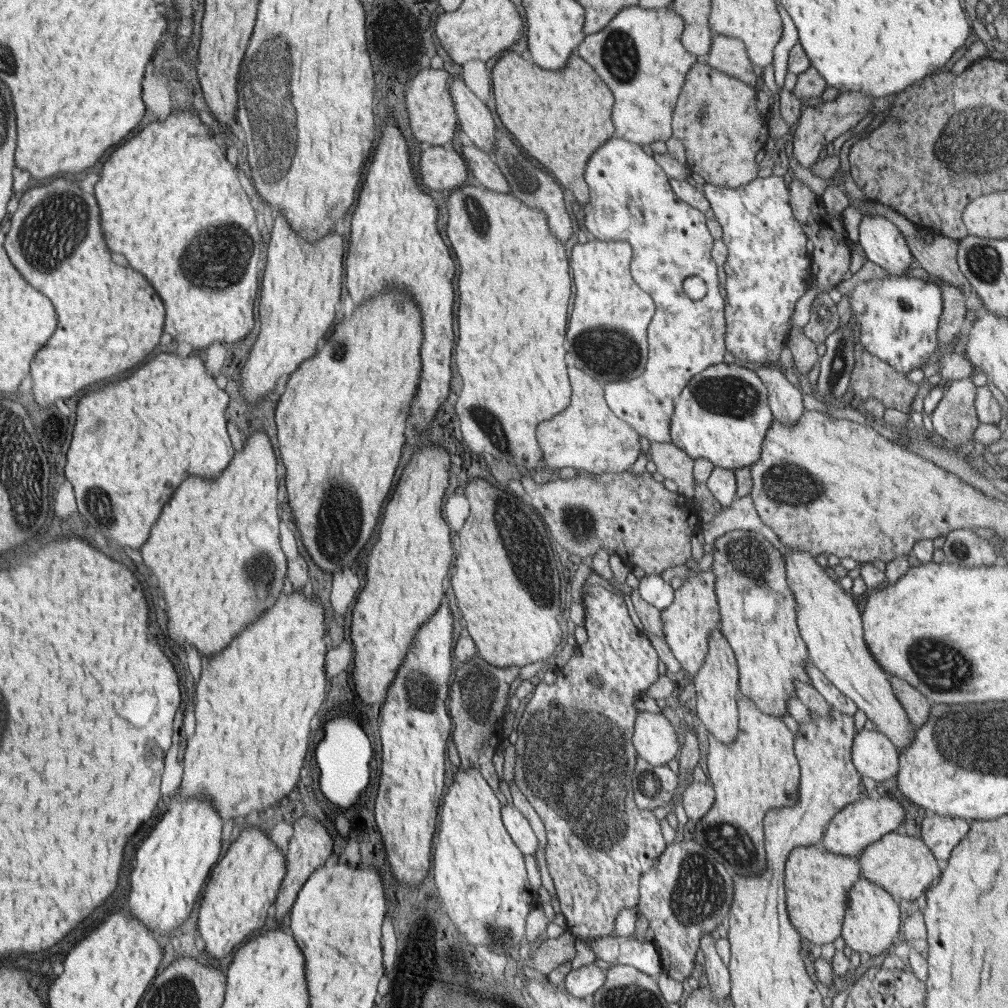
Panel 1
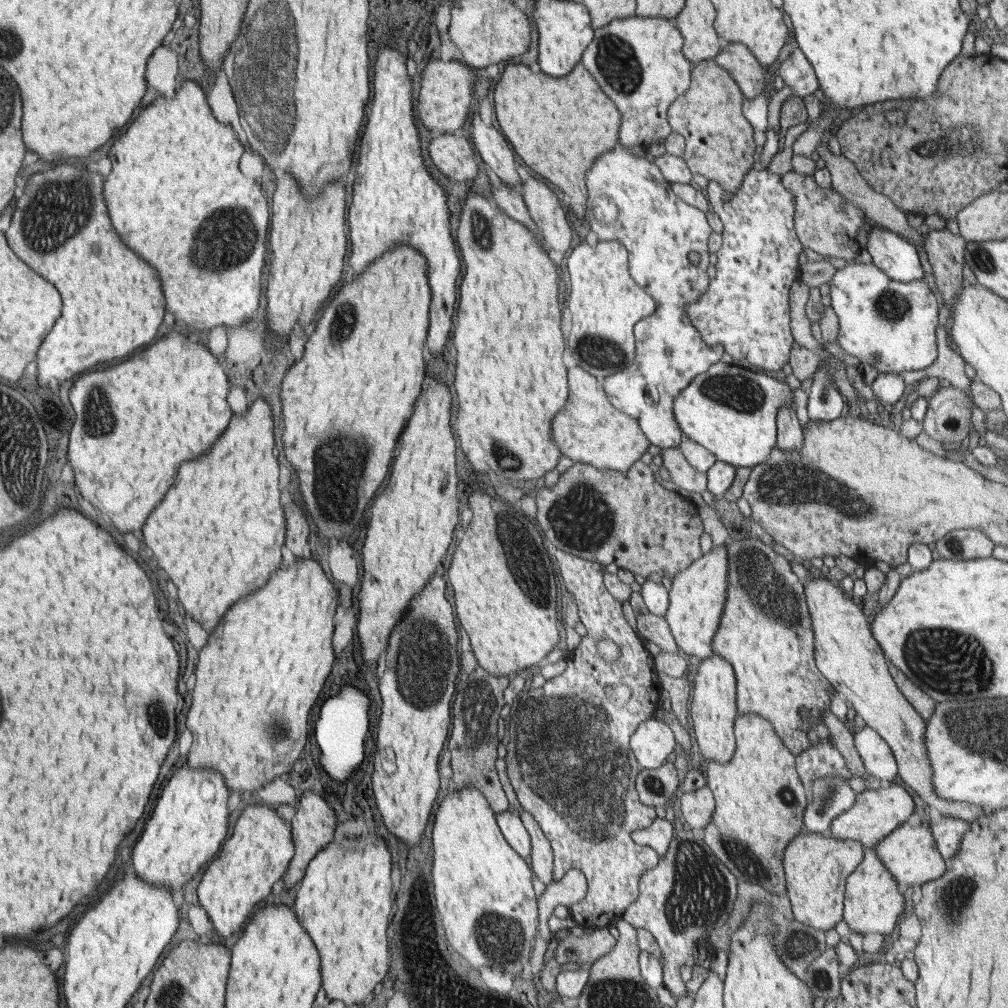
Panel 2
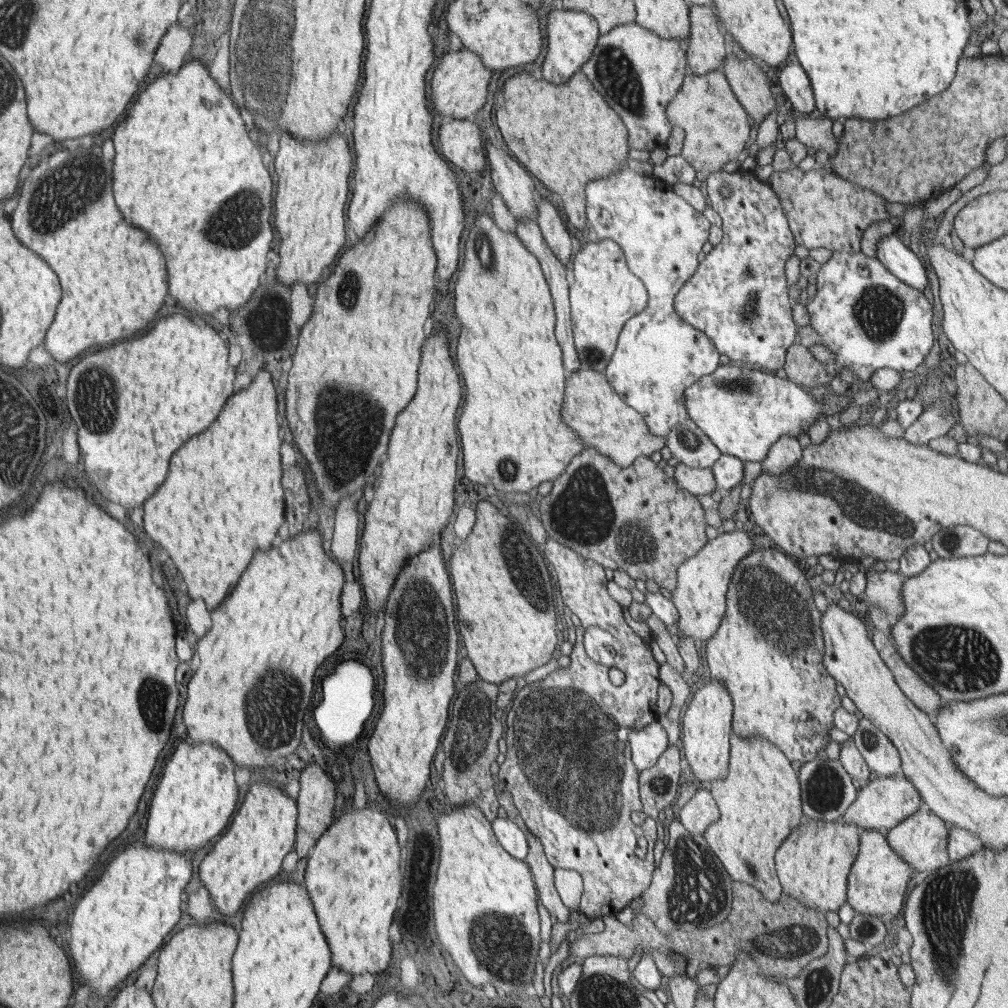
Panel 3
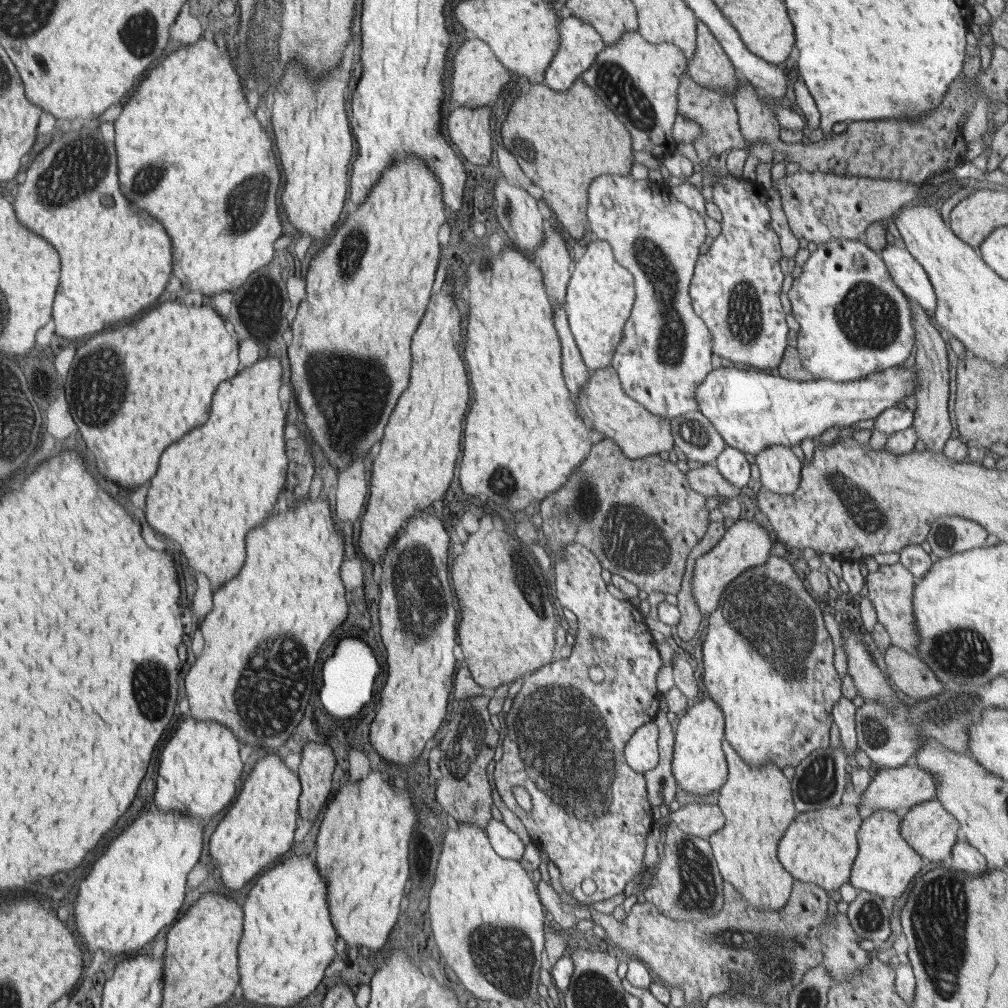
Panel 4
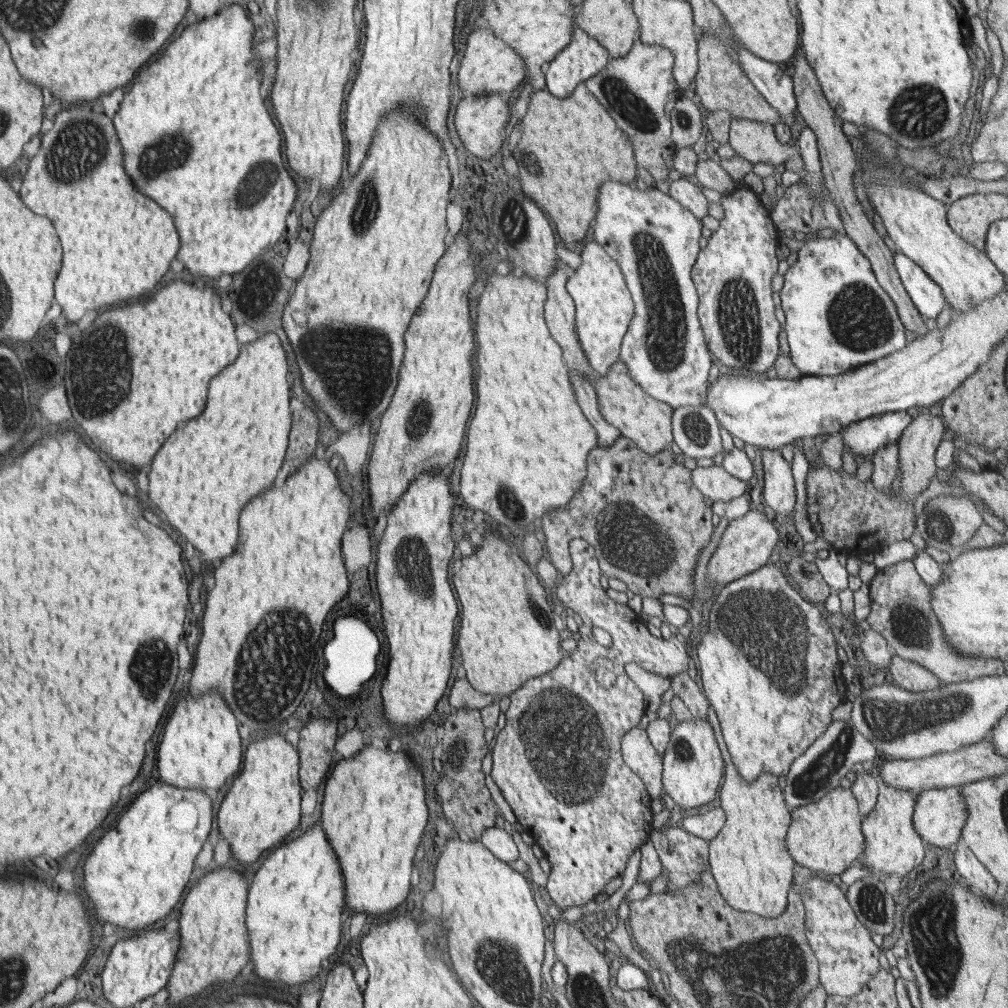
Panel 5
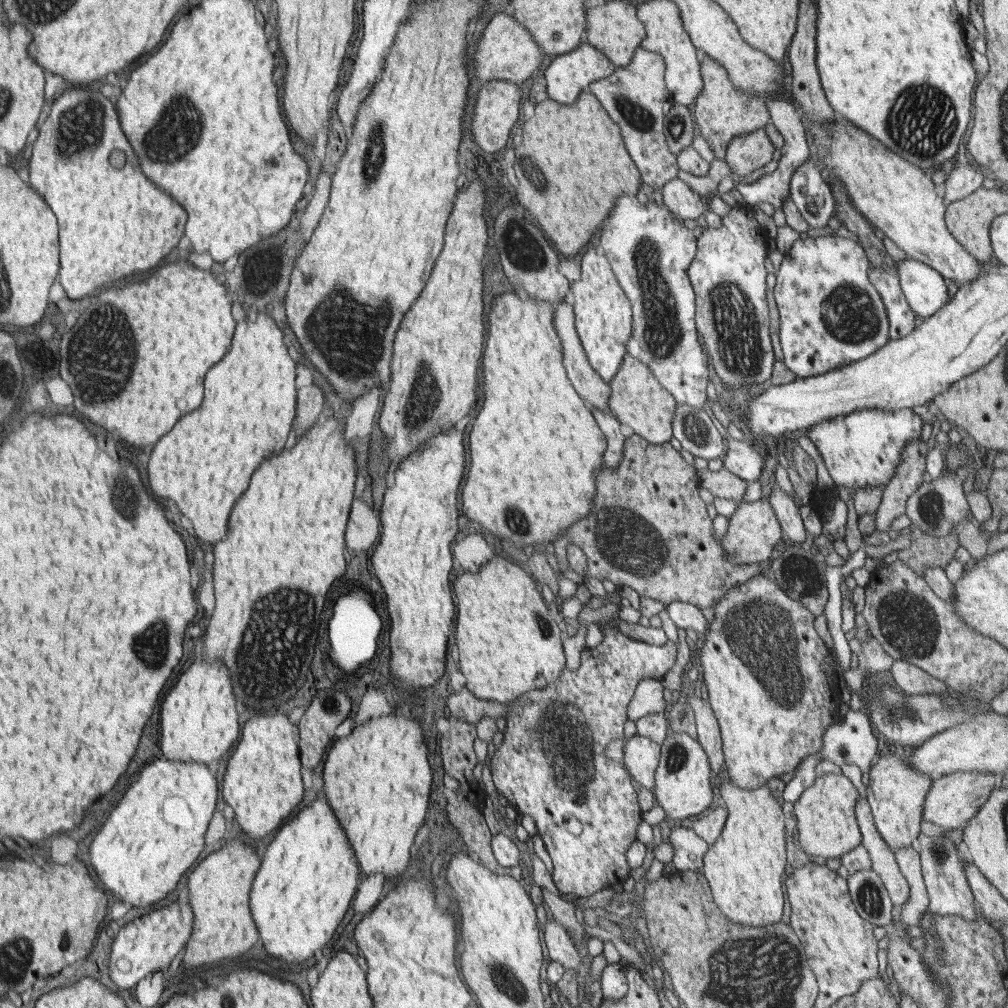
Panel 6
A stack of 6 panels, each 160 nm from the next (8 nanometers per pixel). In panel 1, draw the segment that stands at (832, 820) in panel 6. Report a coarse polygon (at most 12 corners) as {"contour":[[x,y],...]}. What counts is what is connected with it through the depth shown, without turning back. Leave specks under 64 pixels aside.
{"contour":[[821,843],[785,867],[789,920],[817,947],[841,935],[857,857]]}

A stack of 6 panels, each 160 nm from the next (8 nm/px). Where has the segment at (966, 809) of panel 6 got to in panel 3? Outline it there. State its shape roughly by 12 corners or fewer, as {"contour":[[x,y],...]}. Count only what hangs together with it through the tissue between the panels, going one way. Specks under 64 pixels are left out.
{"contour":[[916,811],[885,832],[918,873],[952,862],[948,824]]}

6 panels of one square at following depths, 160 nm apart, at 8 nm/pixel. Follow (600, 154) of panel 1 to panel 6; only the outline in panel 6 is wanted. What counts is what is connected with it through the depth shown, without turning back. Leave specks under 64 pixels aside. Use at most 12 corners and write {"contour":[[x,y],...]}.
{"contour":[[620,196],[600,250],[632,307],[627,354],[704,410],[692,226]]}

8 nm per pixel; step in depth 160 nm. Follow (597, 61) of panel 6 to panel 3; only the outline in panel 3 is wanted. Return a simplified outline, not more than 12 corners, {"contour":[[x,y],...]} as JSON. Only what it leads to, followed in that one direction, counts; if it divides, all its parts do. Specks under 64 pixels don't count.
{"contour":[[553,9],[542,76],[562,85],[591,57],[597,20]]}

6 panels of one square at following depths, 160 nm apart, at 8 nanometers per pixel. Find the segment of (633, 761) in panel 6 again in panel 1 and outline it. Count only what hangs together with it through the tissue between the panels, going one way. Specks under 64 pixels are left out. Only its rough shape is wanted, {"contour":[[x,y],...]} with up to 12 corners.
{"contour":[[639,712],[633,747],[652,766],[676,758],[680,744],[662,715]]}

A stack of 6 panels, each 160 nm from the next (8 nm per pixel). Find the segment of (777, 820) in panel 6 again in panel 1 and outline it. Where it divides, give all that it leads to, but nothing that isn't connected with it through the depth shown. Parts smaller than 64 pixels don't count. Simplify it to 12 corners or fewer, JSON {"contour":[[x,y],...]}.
{"contour":[[739,696],[708,735],[716,802],[692,836],[733,876],[766,870],[766,810],[799,801],[794,737]]}

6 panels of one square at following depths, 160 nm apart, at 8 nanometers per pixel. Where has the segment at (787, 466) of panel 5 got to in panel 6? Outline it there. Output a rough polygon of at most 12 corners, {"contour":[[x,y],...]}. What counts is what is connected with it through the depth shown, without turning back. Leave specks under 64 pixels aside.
{"contour":[[778,483],[768,501],[786,543],[806,538],[799,508]]}

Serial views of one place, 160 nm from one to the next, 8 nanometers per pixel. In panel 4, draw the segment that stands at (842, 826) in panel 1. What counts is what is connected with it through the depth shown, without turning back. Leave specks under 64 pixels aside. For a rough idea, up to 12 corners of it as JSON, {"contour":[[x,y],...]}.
{"contour":[[917,764],[874,770],[855,802],[863,815],[903,817],[935,798],[937,780]]}

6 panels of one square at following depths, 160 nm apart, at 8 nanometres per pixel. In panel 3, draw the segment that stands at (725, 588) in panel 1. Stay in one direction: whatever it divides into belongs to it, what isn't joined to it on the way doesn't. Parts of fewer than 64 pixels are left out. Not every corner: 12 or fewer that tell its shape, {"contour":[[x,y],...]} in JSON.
{"contour":[[802,567],[734,569],[707,640],[733,733],[818,759],[841,706]]}

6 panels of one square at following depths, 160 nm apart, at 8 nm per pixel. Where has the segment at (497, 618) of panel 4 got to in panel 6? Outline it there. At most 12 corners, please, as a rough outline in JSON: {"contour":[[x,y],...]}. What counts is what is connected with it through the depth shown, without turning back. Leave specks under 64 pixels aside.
{"contour":[[494,555],[455,580],[460,670],[509,703],[565,668],[526,596]]}

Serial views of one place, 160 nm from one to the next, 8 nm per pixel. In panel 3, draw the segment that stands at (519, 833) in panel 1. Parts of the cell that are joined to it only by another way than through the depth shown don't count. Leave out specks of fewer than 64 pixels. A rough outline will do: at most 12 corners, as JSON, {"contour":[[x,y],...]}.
{"contour":[[510,818],[491,820],[500,846],[525,861],[528,841]]}

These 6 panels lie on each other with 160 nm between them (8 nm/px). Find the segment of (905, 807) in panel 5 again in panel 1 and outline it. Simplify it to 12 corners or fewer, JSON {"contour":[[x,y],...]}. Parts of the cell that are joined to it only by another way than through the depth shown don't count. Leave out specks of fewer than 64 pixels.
{"contour":[[862,874],[848,892],[846,946],[872,958],[897,943],[898,901]]}

